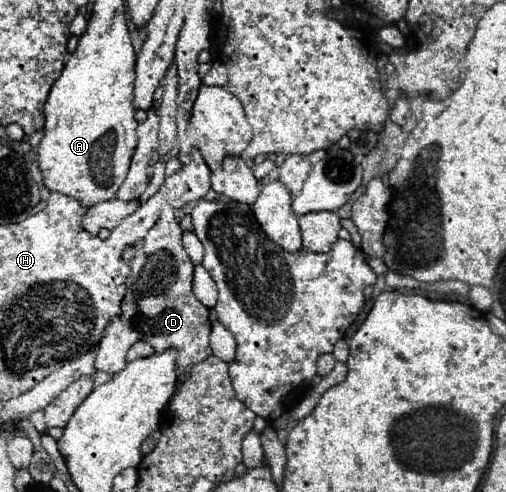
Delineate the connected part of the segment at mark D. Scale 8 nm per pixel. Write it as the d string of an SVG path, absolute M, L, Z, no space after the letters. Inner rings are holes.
M161 203L161 213L157 217L157 223L149 229L149 233L143 239L143 245L137 249L137 255L131 261L131 275L127 281L127 295L121 301L121 313L109 321L109 325L105 327L103 339L99 341L99 345L95 349L97 351L97 359L95 359L97 369L107 371L107 373L119 373L127 365L125 355L127 355L129 347L139 339L153 345L155 353L163 353L169 347L179 349L179 357L177 357L179 367L187 367L191 363L207 359L207 355L209 355L209 329L211 329L209 309L205 305L201 305L191 291L195 265L191 263L189 255L185 253L181 237L183 237L183 231L173 217L171 203Z

